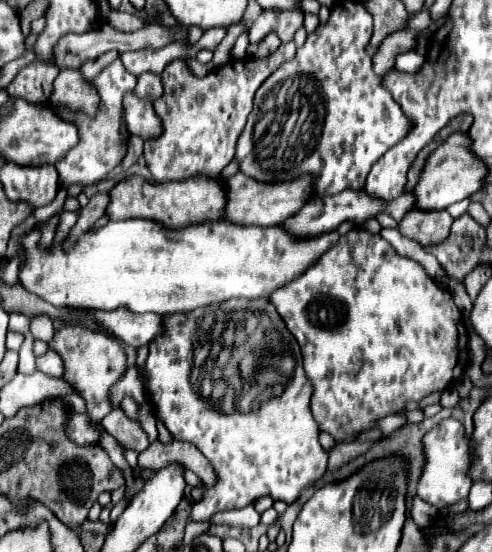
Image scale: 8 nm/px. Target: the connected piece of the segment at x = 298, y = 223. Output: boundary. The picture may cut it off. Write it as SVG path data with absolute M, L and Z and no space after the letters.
M345 189L343 193L337 193L335 197L323 197L323 201L307 201L307 205L303 205L303 209L297 215L293 215L285 221L285 227L291 229L291 233L299 233L301 237L311 237L315 233L327 233L331 229L337 229L343 221L361 225L361 223L377 217L379 213L393 215L393 219L401 221L403 215L413 207L413 203L415 201L411 201L411 193L403 193L397 199L383 201L379 197L369 195L365 189Z

